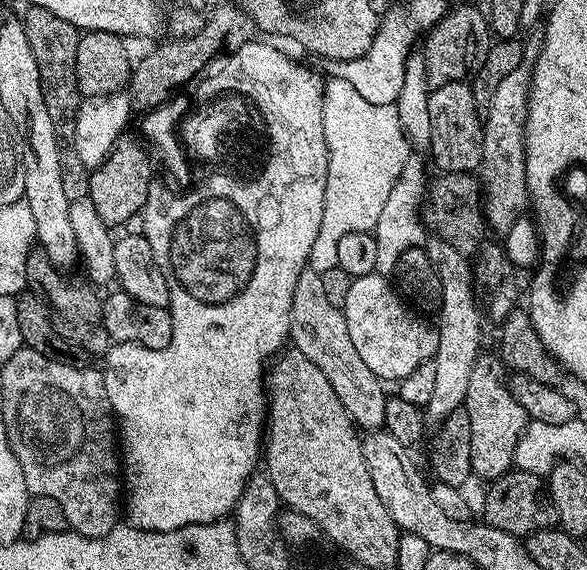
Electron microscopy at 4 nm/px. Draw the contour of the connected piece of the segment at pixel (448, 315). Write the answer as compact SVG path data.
M432 236L425 248L429 255L429 263L433 263L437 271L437 279L441 279L441 307L437 314L439 322L435 327L438 331L438 343L433 358L436 382L433 386L432 398L423 407L427 421L437 425L453 411L462 408L467 400L472 367L478 361L481 351L479 349L484 314L481 312L480 302L479 305L475 302L477 290L473 280L473 265L468 254L457 251L457 247L442 241L437 236Z

